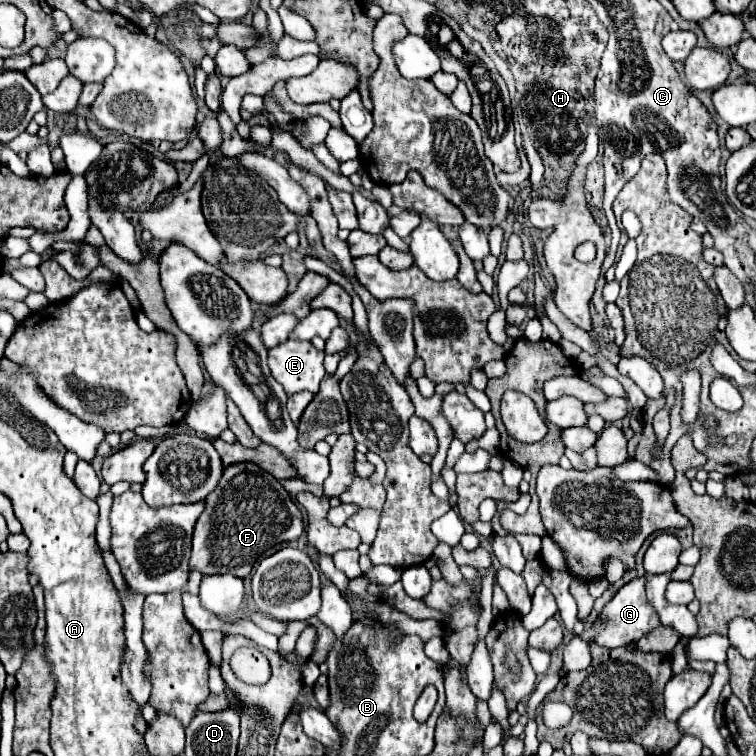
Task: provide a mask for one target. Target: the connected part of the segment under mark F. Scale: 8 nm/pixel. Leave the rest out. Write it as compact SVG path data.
M254 463L230 465L224 469L216 489L206 497L206 507L196 521L190 571L200 571L202 575L232 573L244 579L266 549L284 541L296 541L302 531L302 513L280 481Z

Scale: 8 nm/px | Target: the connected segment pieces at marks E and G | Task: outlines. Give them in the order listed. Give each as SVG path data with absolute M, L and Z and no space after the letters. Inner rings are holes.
M288 339L276 345L274 349L268 349L268 367L272 371L272 377L280 381L280 385L288 395L294 395L304 389L310 393L318 393L318 385L326 377L322 361L324 361L324 351L318 351L310 341Z
M636 577L628 581L624 587L618 589L618 593L612 597L608 605L604 605L602 613L598 615L598 623L594 623L586 635L592 637L602 647L624 647L630 641L638 641L642 635L646 635L650 629L660 625L658 613L654 611L652 603L646 597L646 577Z

